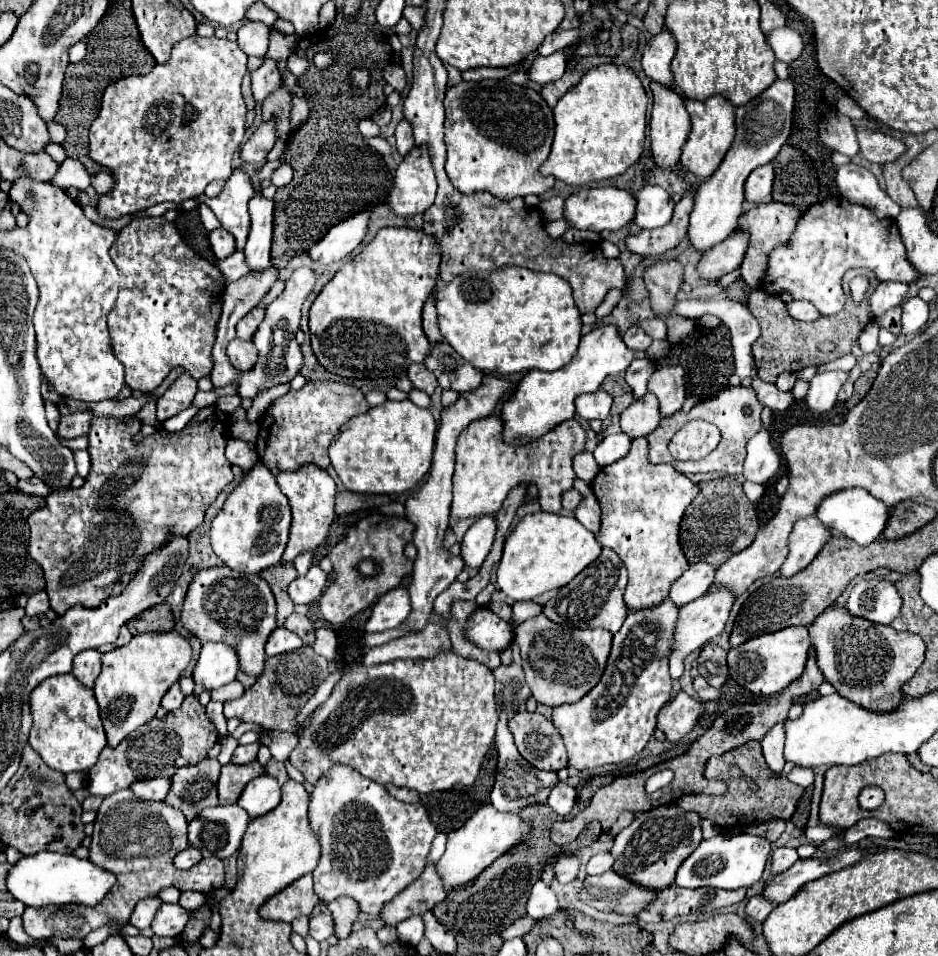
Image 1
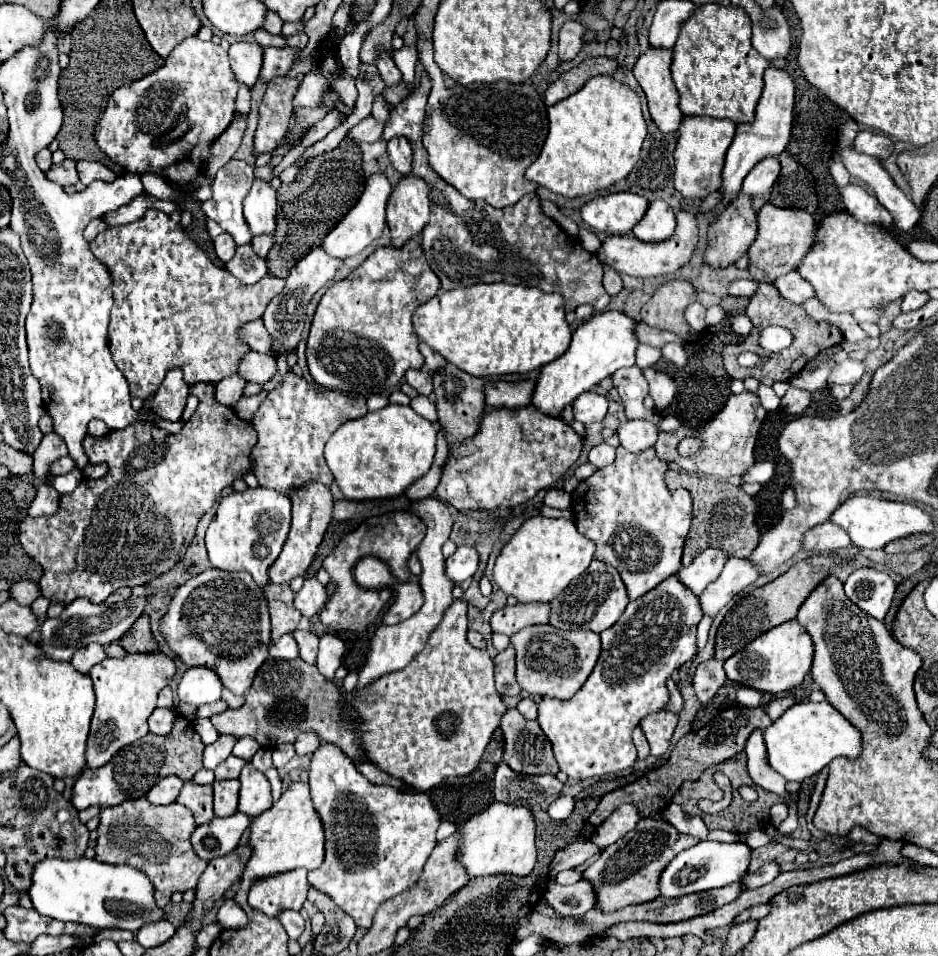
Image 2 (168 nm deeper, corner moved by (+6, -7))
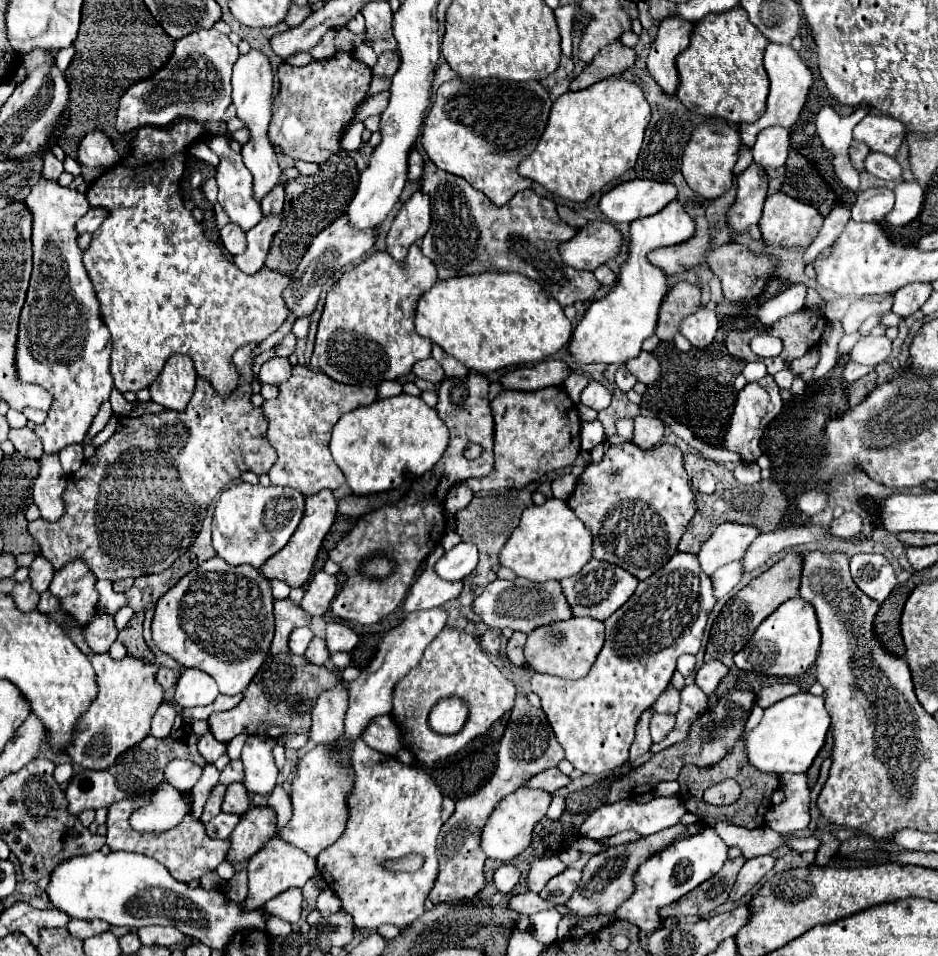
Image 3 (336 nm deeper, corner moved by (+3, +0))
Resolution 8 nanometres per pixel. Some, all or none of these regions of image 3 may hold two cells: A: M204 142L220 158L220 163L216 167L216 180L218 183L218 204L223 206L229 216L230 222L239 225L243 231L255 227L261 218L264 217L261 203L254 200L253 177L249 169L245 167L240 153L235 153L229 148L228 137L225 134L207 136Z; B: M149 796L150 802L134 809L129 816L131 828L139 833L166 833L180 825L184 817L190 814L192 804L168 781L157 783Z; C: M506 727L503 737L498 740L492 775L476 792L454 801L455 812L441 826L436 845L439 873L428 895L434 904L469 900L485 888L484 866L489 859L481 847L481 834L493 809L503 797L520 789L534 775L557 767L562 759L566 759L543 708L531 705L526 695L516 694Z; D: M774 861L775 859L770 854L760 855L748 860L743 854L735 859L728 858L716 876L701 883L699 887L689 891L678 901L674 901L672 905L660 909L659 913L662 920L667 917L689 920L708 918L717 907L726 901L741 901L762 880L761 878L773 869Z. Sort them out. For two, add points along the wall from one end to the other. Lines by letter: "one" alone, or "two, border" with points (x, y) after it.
A: one
B: one
C: one
D: two, border (748, 860), (738, 870), (726, 900)

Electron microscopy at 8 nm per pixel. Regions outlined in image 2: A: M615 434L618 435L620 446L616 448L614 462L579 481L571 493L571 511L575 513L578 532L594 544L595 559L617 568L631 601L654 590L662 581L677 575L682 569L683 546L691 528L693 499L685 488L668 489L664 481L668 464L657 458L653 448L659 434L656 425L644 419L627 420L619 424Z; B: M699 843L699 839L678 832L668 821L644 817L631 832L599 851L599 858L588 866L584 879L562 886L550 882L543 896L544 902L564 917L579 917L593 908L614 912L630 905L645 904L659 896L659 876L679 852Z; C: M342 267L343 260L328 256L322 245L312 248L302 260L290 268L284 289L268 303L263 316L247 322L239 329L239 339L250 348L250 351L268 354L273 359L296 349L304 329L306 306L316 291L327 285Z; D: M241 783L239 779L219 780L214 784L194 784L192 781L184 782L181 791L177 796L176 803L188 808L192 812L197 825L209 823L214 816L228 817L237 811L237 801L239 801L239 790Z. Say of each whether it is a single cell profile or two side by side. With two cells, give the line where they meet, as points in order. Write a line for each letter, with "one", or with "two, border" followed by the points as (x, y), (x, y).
A: two, border (620, 446), (622, 445), (632, 452), (652, 447)
B: two, border (584, 879), (590, 883), (594, 890), (595, 906)
C: two, border (261, 318), (270, 338), (268, 353)
D: two, border (212, 785), (212, 809), (215, 814)

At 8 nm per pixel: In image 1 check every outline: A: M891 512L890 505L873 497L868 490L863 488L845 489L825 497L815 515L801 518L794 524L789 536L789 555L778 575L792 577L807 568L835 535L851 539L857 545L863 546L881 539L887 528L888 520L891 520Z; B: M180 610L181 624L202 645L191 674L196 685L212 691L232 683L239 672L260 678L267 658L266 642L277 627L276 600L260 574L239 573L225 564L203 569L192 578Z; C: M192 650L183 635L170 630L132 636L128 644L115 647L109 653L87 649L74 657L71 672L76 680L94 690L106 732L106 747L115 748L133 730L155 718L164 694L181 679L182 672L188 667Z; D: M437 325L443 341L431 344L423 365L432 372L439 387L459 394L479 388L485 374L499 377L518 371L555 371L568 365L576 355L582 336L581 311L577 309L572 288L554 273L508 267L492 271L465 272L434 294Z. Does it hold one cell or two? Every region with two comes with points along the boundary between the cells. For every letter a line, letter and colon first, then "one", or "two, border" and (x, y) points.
A: two, border (814, 516), (825, 524), (836, 534)
B: two, border (202, 646), (208, 641), (220, 641), (227, 644), (236, 652), (239, 671)
C: two, border (103, 654), (101, 657), (101, 668), (93, 682), (93, 687)
D: two, border (443, 340), (464, 359), (485, 373)

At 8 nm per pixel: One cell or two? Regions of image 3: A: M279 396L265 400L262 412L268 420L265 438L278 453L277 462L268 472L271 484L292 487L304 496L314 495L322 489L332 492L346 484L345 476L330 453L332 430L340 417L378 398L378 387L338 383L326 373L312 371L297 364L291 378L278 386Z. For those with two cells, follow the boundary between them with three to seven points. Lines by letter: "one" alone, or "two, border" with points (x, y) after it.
A: one

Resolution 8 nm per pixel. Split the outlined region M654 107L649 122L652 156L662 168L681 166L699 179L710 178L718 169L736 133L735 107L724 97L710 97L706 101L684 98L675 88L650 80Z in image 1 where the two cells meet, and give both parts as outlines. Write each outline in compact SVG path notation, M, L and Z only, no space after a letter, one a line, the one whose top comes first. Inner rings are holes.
M650 80L650 89L654 96L654 107L649 122L649 133L651 141L652 156L656 165L662 168L678 168L682 145L686 142L691 126L691 119L688 116L685 106L685 98L681 93L677 93L675 88L661 85Z
M710 97L706 101L696 101L685 98L685 106L691 119L689 135L680 154L679 166L686 169L699 179L710 178L718 169L729 147L734 142L736 133L735 107L724 97Z

